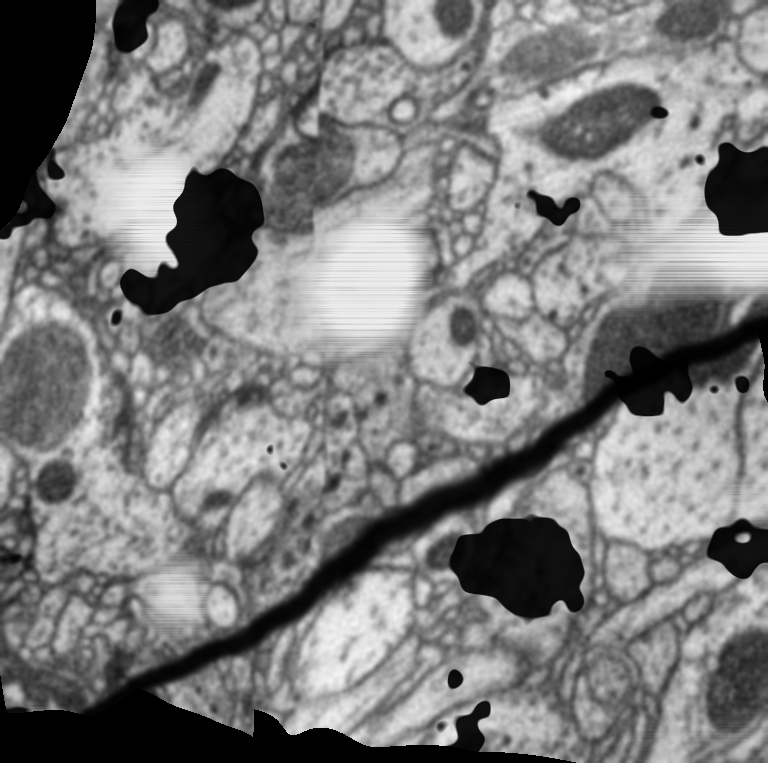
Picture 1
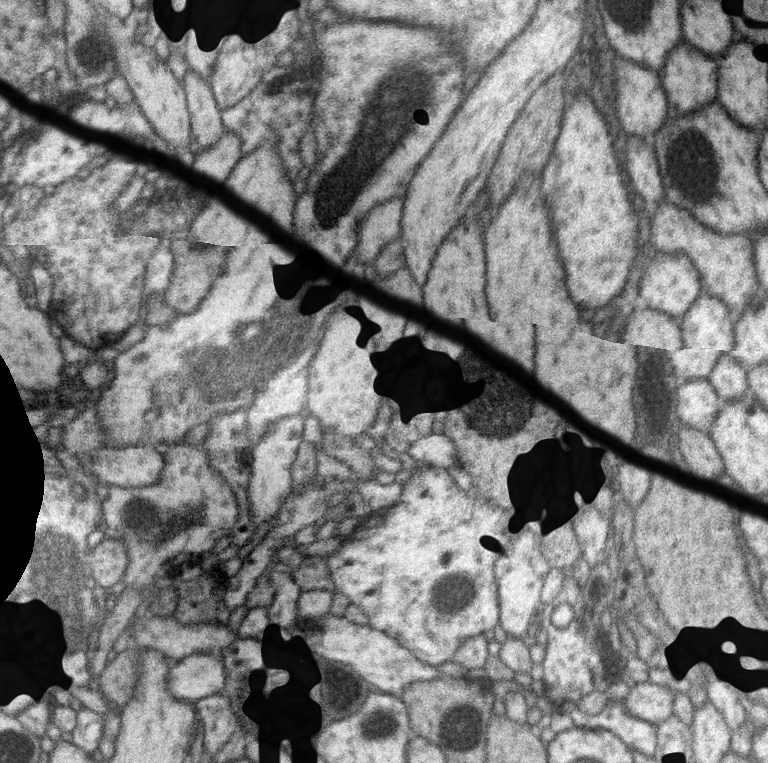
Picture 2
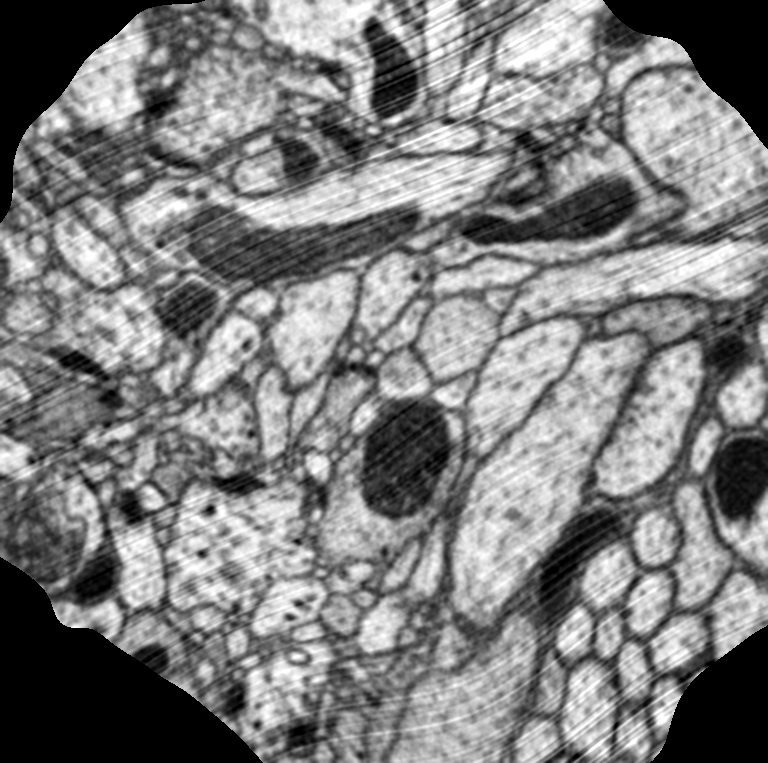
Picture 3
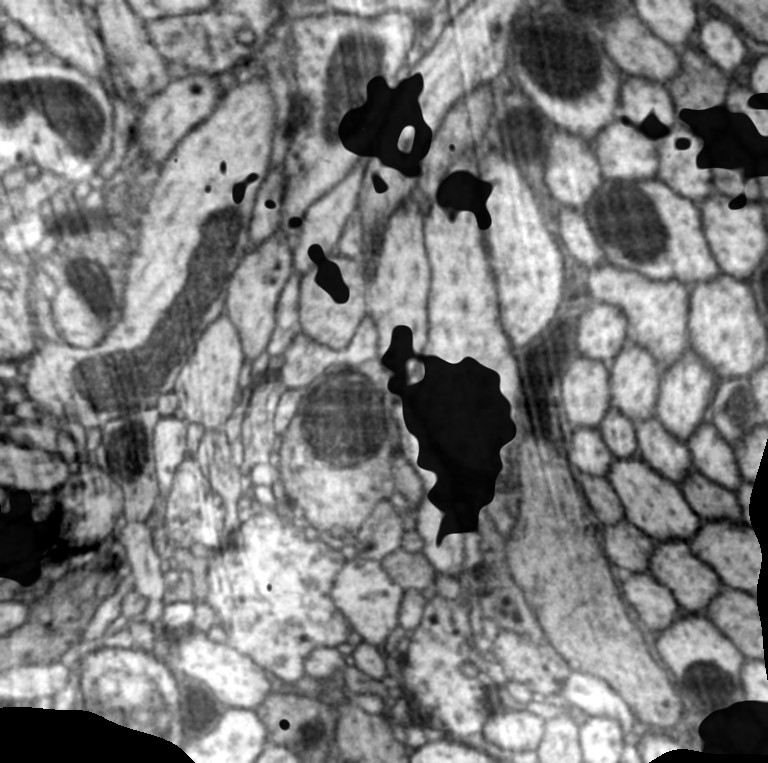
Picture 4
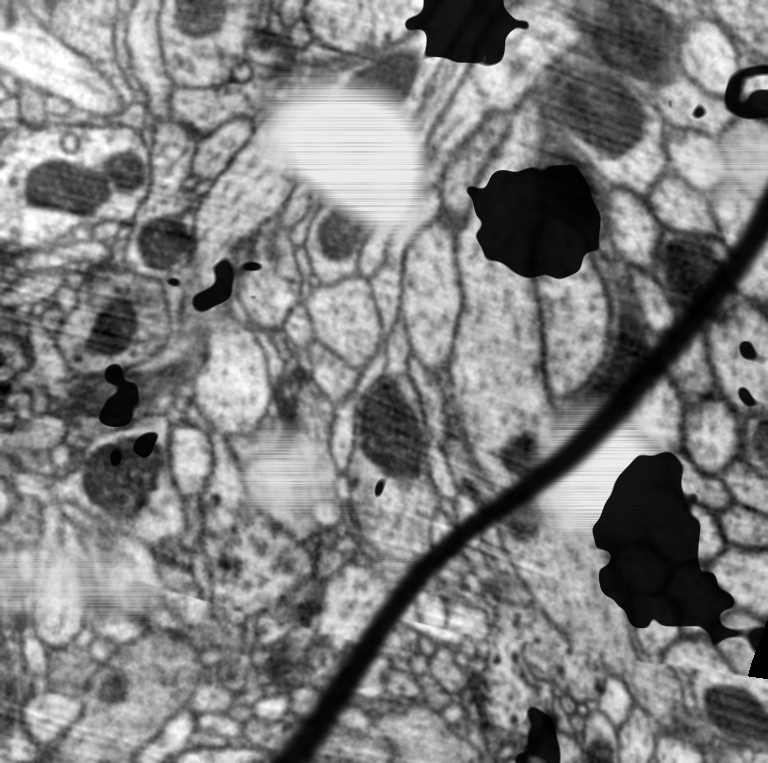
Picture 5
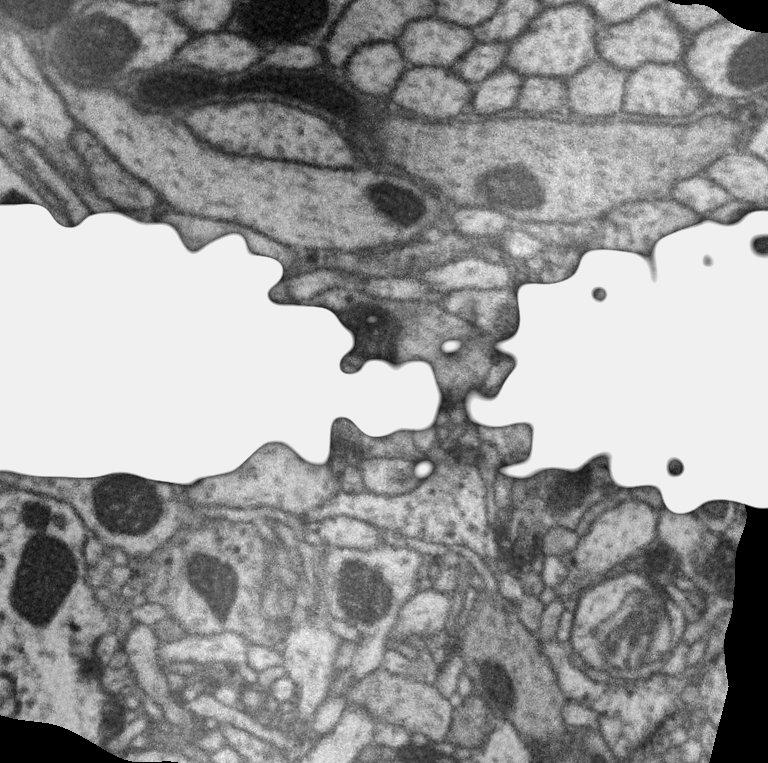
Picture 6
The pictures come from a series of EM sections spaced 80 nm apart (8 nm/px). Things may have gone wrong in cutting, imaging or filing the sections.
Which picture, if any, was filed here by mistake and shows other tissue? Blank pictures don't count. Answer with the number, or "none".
1

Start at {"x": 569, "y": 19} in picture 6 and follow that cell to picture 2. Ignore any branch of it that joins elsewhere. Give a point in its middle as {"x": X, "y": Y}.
{"x": 756, "y": 449}

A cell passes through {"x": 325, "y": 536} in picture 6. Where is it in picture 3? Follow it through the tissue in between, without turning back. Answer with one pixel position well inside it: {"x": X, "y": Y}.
{"x": 236, "y": 341}

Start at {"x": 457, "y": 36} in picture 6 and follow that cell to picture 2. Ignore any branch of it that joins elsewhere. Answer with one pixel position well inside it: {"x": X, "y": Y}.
{"x": 708, "y": 334}

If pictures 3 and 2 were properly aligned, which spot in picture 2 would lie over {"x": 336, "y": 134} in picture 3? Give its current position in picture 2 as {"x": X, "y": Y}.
{"x": 165, "y": 194}

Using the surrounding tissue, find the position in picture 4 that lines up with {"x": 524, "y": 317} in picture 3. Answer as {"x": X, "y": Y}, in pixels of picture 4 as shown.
{"x": 372, "y": 249}

